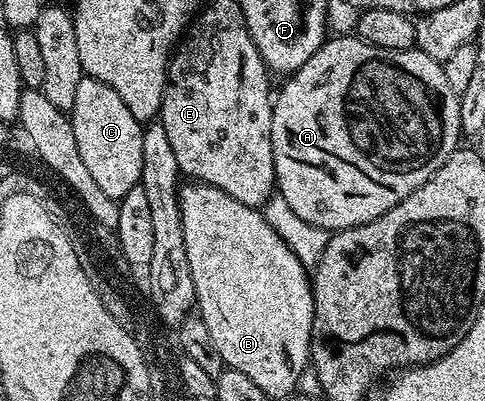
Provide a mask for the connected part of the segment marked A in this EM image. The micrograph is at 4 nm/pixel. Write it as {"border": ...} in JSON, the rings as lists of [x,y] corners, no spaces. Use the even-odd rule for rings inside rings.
{"border":[[[337,34],[326,39],[319,51],[311,54],[311,58],[303,62],[300,70],[292,73],[286,80],[289,81],[282,86],[281,93],[276,93],[271,118],[275,188],[283,198],[283,202],[287,202],[287,206],[291,206],[291,210],[295,210],[295,214],[299,214],[303,222],[324,228],[330,234],[341,232],[344,228],[363,226],[387,214],[391,206],[403,202],[407,194],[419,190],[419,186],[423,186],[423,182],[427,182],[427,178],[431,178],[431,174],[435,174],[435,170],[439,170],[439,166],[443,166],[443,162],[447,162],[449,155],[457,151],[462,143],[463,137],[459,122],[460,95],[455,90],[451,90],[442,61],[423,54],[415,46],[407,50],[383,50],[379,46],[371,46],[363,42],[355,34]]]}

